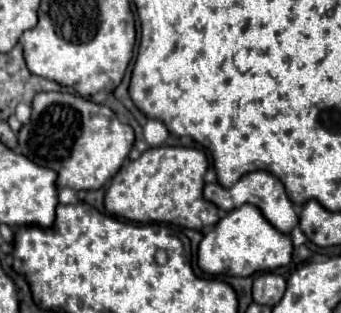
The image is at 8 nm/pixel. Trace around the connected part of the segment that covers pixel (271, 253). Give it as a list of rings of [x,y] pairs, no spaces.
[[[240,206],[228,212],[216,226],[212,226],[198,246],[198,266],[208,274],[224,276],[252,276],[256,272],[274,270],[290,264],[292,260],[292,238],[270,226],[264,214],[256,206]]]

